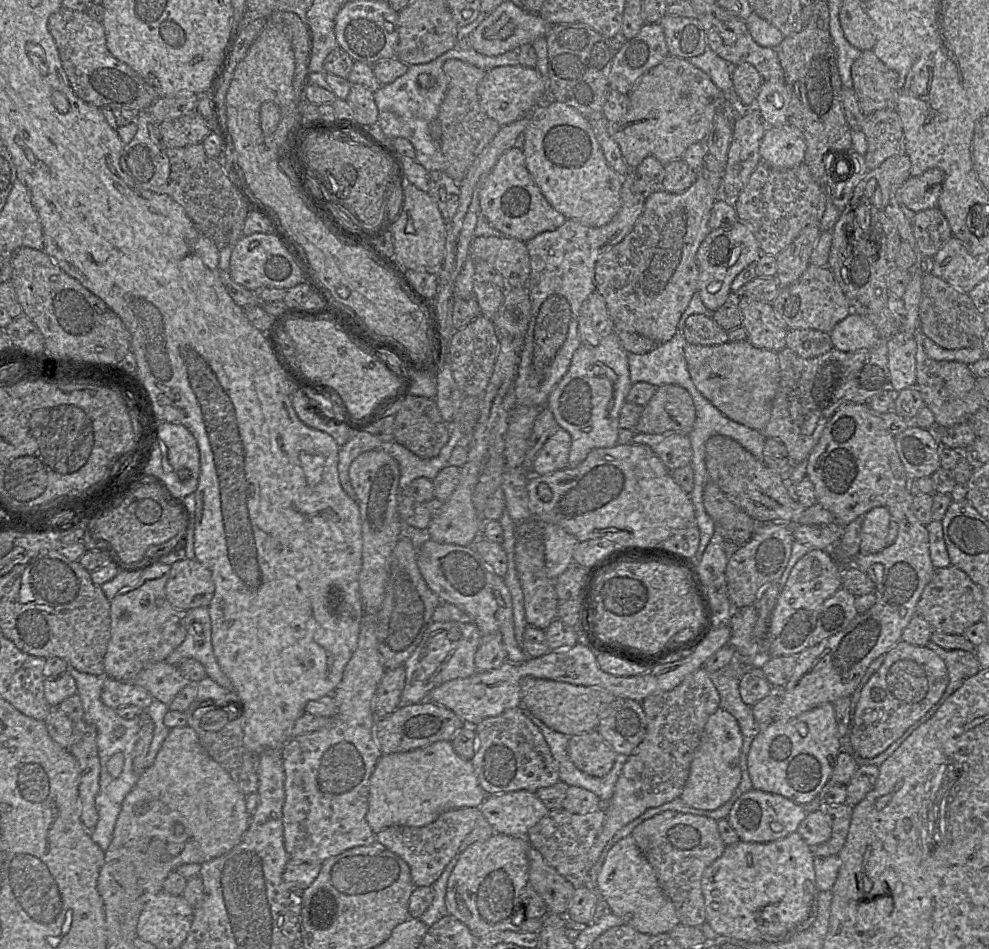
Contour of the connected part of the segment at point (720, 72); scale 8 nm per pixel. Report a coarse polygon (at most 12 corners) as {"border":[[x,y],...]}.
{"border":[[709,47],[688,58],[724,93],[738,116],[746,109],[734,90],[731,76],[736,65]]}

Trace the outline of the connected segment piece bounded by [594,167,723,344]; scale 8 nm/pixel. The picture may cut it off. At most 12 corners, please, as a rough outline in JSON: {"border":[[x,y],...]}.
{"border":[[723,173],[650,194],[595,263],[615,331],[669,341]]}

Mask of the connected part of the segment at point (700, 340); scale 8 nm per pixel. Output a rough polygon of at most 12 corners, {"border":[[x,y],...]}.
{"border":[[690,315],[689,344],[719,345],[728,333],[711,316]]}

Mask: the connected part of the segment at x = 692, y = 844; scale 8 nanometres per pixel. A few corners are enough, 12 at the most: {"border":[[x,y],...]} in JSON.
{"border":[[664,811],[630,836],[679,924],[706,922],[701,878],[717,821]]}

